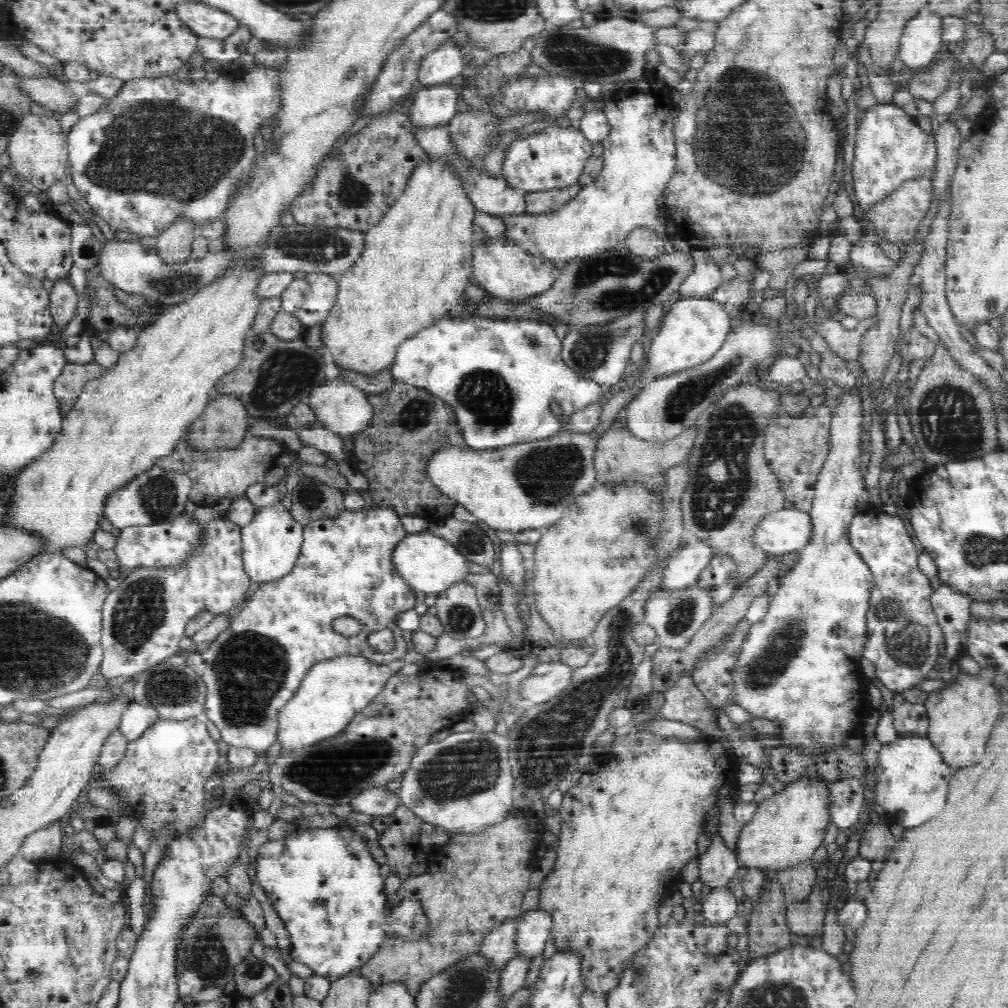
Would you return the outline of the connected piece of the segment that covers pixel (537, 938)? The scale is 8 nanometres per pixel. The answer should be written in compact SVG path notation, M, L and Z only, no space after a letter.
M531 910L517 917L515 923L517 956L533 958L543 953L553 925L549 913Z

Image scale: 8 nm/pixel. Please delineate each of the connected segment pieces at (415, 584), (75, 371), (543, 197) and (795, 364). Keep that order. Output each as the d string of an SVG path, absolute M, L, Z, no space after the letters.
M428 531L407 534L407 537L395 547L394 562L407 584L414 591L423 592L425 595L438 595L454 584L465 582L471 566L469 560L454 547L454 544Z
M67 363L63 373L55 381L55 395L61 413L65 416L77 401L87 382L106 374L107 368L96 363Z
M577 183L573 186L553 190L530 192L525 196L528 214L552 214L569 200L580 193L582 187Z
M780 353L769 368L769 379L772 384L780 384L780 389L799 386L806 377L806 369L794 353Z

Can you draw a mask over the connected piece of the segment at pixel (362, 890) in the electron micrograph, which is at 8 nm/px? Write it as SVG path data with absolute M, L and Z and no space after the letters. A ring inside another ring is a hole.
M331 827L331 828L310 828L305 830L299 830L296 833L288 834L286 838L282 838L277 841L267 840L257 850L256 858L256 876L260 886L263 888L266 896L270 898L272 904L278 916L283 920L286 930L290 933L290 940L292 950L290 956L294 961L304 963L308 967L314 970L315 974L319 974L324 978L330 979L330 982L338 981L339 978L346 976L354 970L358 970L372 955L380 948L385 940L389 943L398 940L420 940L425 933L429 932L428 917L426 916L424 909L422 908L419 900L413 898L404 898L397 904L390 908L390 911L386 910L386 901L388 898L385 896L384 887L385 879L379 873L381 864L374 862L374 858L368 849L366 838L359 835L353 827Z

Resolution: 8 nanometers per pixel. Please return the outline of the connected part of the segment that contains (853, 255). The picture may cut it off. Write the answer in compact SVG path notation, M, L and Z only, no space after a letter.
M870 233L863 235L858 244L852 244L849 260L856 265L875 270L881 276L890 274L896 266L892 259L878 246Z

